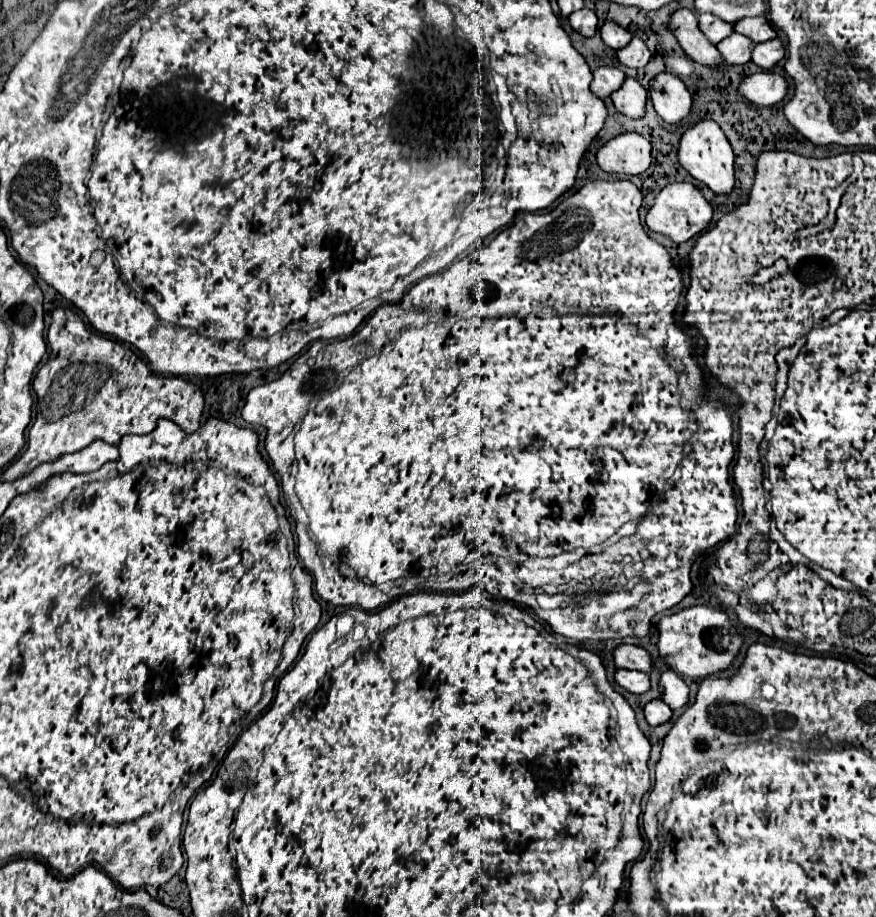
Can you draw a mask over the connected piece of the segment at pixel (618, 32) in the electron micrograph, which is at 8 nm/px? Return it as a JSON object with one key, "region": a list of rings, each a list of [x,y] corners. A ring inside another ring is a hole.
{"region":[[[606,22],[606,24],[600,28],[600,34],[602,34],[604,44],[606,44],[608,48],[612,48],[612,50],[620,50],[620,48],[628,46],[630,40],[632,40],[632,34],[630,34],[626,28],[622,28],[622,26],[614,24],[614,22]]]}

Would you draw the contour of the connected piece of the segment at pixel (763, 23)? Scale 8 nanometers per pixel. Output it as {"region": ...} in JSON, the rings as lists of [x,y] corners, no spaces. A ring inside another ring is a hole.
{"region":[[[756,16],[756,18],[742,18],[740,22],[734,24],[734,30],[752,38],[754,44],[760,44],[760,42],[766,42],[766,40],[772,40],[776,38],[776,30],[774,26],[770,24],[770,20],[766,16]]]}

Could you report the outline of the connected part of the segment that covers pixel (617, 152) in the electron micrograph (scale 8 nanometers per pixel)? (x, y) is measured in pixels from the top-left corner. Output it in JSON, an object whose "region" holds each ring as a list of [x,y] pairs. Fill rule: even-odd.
{"region":[[[626,132],[598,150],[598,164],[608,174],[644,174],[652,164],[652,144],[636,132]]]}

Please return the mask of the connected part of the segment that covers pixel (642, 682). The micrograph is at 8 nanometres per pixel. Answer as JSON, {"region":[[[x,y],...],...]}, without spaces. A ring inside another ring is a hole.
{"region":[[[618,670],[616,672],[616,682],[632,692],[632,694],[644,694],[650,690],[650,676],[644,672],[630,672],[630,670]]]}

